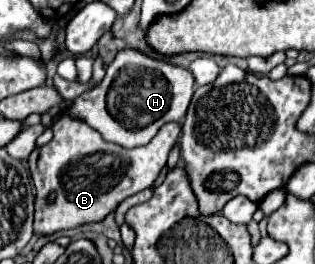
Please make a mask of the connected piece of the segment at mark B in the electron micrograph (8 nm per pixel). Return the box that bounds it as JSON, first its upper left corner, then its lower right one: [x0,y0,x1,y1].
[28,117,180,235]

